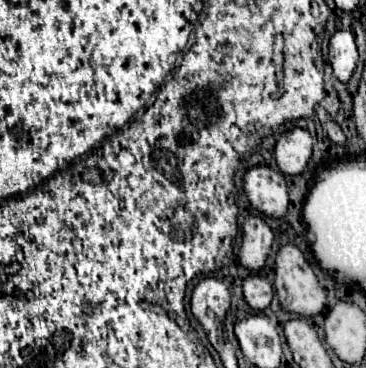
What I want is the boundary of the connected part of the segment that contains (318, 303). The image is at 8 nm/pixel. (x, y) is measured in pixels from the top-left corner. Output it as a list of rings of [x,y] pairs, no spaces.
[[[292,244],[282,246],[276,256],[274,286],[282,308],[288,312],[312,318],[324,310],[326,292],[304,254]]]

